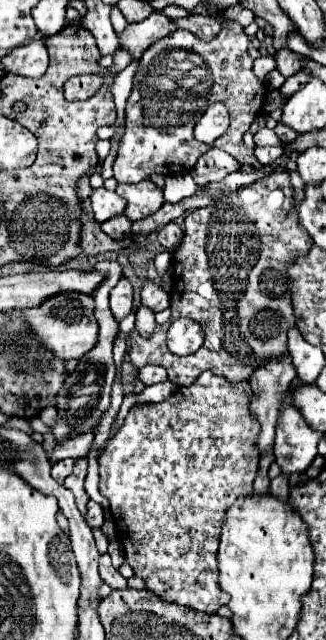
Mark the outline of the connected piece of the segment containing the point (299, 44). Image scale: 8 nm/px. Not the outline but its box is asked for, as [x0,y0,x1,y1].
[286,31,310,57]

